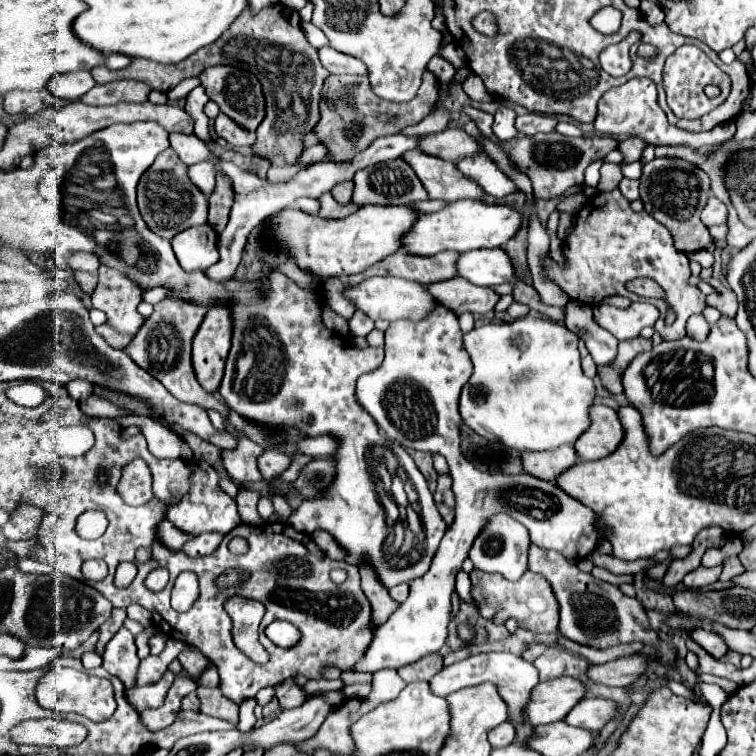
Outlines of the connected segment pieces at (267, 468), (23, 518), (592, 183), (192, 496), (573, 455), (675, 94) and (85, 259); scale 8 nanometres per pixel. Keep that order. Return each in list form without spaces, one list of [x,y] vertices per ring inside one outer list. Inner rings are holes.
[[[264,451],[258,457],[258,469],[260,469],[264,481],[270,481],[270,477],[288,469],[288,465],[290,465],[290,459],[286,459],[286,455],[282,455],[282,451]]]
[[[22,503],[12,515],[10,521],[2,527],[4,535],[12,541],[20,541],[20,539],[30,539],[38,533],[40,527],[40,519],[42,519],[42,511],[38,507],[26,505]]]
[[[600,159],[590,164],[586,168],[584,175],[585,186],[594,187],[594,188],[597,187],[600,179],[600,168],[602,164],[603,164],[603,159]]]
[[[192,459],[192,467],[194,471],[192,475],[192,489],[188,495],[182,497],[180,503],[168,507],[166,511],[166,519],[172,521],[178,529],[192,533],[192,535],[200,535],[206,531],[220,531],[220,533],[228,533],[232,531],[236,525],[240,525],[240,517],[238,517],[238,509],[236,509],[236,501],[232,497],[228,497],[220,487],[218,487],[218,473],[204,461],[194,461]]]
[[[562,445],[554,451],[524,453],[524,471],[546,481],[554,481],[560,473],[570,469],[580,461],[574,445]]]
[[[682,45],[666,59],[666,65],[662,71],[662,83],[666,91],[666,103],[672,109],[672,113],[678,115],[678,119],[698,119],[710,113],[720,103],[724,103],[726,97],[730,95],[730,77],[722,69],[718,69],[696,45]],[[708,83],[720,85],[722,93],[716,99],[706,97],[704,87]]]
[[[72,253],[68,259],[68,265],[72,269],[82,269],[82,271],[96,271],[98,269],[98,257],[94,253]]]

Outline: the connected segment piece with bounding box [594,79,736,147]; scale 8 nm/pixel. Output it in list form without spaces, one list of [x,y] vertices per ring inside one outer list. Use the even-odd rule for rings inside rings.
[[[630,79],[628,83],[614,87],[606,91],[598,103],[598,115],[594,121],[594,129],[602,135],[614,135],[614,137],[640,137],[648,145],[690,145],[701,147],[714,145],[730,139],[736,132],[734,121],[728,121],[717,125],[708,132],[690,133],[684,129],[678,129],[668,123],[664,111],[660,109],[656,101],[656,85],[650,83],[650,79]]]

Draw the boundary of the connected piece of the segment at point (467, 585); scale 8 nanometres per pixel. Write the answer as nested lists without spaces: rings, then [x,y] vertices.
[[[460,571],[460,573],[458,573],[458,577],[456,577],[456,591],[458,591],[458,595],[460,595],[460,599],[462,599],[462,601],[466,601],[468,605],[476,607],[476,605],[474,605],[474,601],[472,601],[470,589],[472,589],[472,583],[470,583],[470,577],[468,577],[468,573]]]

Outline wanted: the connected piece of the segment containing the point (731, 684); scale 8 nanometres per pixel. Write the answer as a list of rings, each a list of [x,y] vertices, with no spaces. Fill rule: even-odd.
[[[702,675],[702,679],[706,681],[706,683],[716,683],[716,685],[720,685],[728,695],[730,693],[734,693],[736,689],[738,689],[738,685],[734,681],[728,679],[720,679],[720,677],[712,677],[712,675]]]

